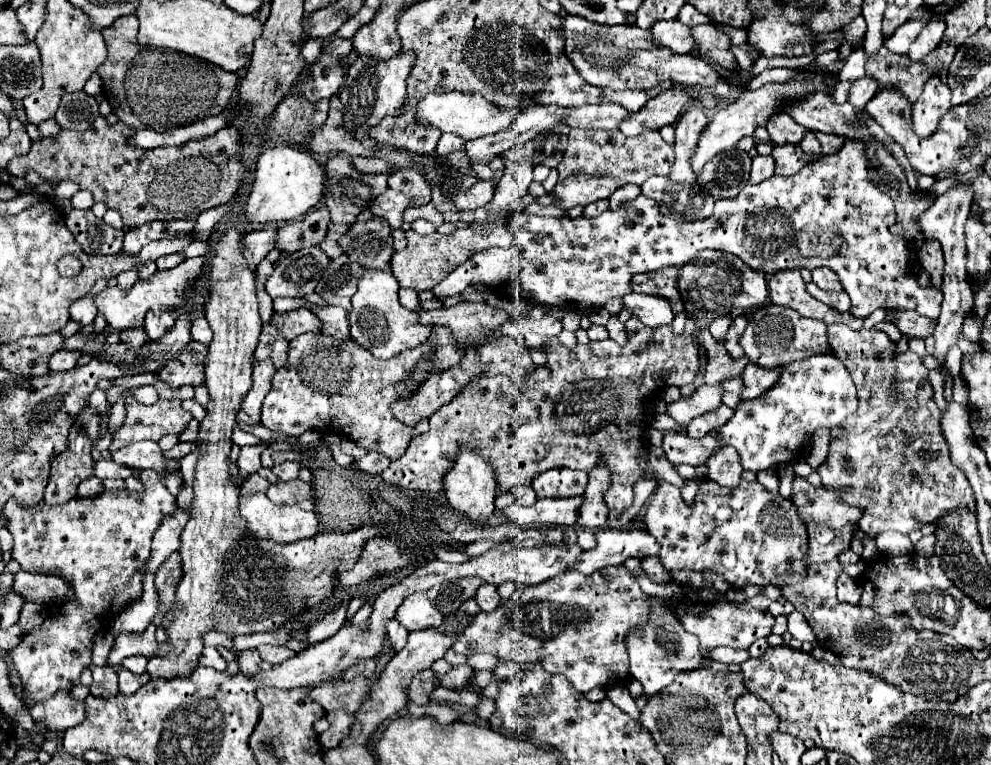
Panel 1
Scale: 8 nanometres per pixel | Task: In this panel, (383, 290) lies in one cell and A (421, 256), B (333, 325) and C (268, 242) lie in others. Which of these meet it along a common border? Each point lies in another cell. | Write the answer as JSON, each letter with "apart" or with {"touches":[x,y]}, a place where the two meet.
{"A":{"touches":[395,278]},"B":{"touches":[348,324]},"C":"apart"}

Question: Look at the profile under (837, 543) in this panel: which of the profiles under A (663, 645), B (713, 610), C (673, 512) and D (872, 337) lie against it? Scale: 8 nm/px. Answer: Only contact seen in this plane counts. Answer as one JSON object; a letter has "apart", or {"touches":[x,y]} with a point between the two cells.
{"A":"apart","B":"apart","C":{"touches":[806,530]},"D":{"touches":[846,504]}}

